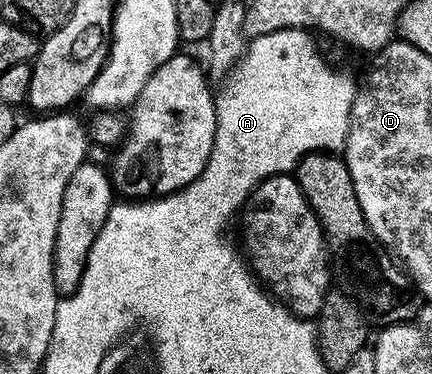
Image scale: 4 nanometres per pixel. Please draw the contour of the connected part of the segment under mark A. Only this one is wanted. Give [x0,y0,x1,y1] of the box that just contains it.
[192,29,357,211]

